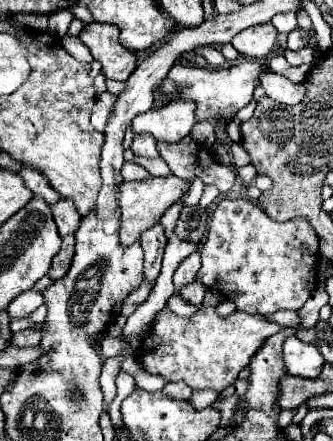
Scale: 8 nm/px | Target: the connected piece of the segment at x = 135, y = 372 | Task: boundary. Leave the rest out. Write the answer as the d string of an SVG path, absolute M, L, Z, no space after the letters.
M130 356L125 359L122 366L124 366L123 370L126 370L127 366L132 366L132 376L138 380L138 387L143 390L155 392L162 390L166 385L164 379L160 375L147 373L135 356Z

